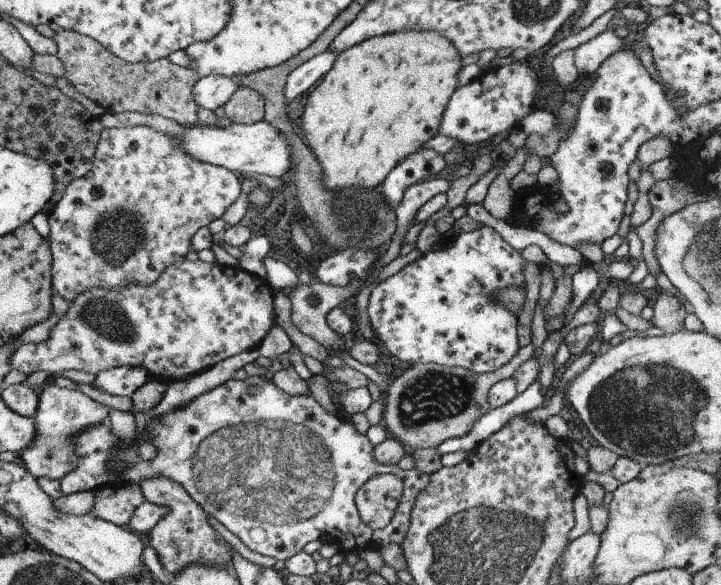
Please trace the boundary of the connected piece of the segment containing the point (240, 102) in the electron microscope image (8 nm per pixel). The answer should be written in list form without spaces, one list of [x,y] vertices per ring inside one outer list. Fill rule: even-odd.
[[[242,86],[238,87],[223,107],[228,120],[243,125],[262,121],[265,115],[264,98],[258,92]]]

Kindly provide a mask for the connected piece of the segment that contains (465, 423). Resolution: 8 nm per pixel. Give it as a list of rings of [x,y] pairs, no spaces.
[[[531,342],[520,348],[508,364],[489,373],[476,373],[438,363],[406,365],[402,374],[390,382],[382,423],[394,438],[408,448],[437,448],[449,438],[462,438],[472,430],[476,420],[490,410],[490,388],[500,380],[513,376],[522,363],[534,357],[535,349]]]

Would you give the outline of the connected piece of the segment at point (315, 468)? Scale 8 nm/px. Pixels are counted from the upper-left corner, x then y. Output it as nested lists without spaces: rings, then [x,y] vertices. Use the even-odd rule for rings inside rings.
[[[258,375],[248,376],[244,380],[230,379],[214,390],[200,394],[184,408],[148,418],[146,431],[139,432],[136,440],[126,448],[118,444],[108,421],[90,426],[84,432],[80,430],[79,434],[74,433],[70,444],[74,446],[74,452],[80,460],[76,468],[60,480],[65,495],[84,490],[94,491],[101,486],[120,482],[140,484],[146,477],[164,476],[180,484],[208,516],[221,522],[250,550],[285,561],[312,541],[336,544],[341,549],[357,553],[368,548],[378,550],[388,544],[401,546],[410,528],[414,502],[430,482],[430,474],[424,474],[416,467],[402,470],[398,464],[378,464],[374,460],[372,442],[366,434],[355,428],[352,421],[348,422],[339,414],[326,411],[310,394],[291,396],[272,380],[265,380]],[[144,442],[156,448],[157,455],[153,460],[142,460],[138,456],[138,448]],[[384,473],[395,474],[402,480],[403,498],[388,526],[376,530],[362,522],[355,498],[356,492],[366,484],[366,480]]]

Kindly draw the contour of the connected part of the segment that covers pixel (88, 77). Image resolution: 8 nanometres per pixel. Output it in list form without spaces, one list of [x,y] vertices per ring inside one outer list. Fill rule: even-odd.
[[[63,29],[53,39],[57,46],[56,56],[64,64],[68,82],[107,112],[160,114],[185,127],[198,121],[199,107],[192,96],[192,88],[200,76],[194,69],[176,65],[166,57],[149,63],[129,63],[106,50],[92,37],[76,31]]]

